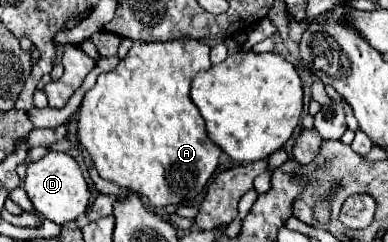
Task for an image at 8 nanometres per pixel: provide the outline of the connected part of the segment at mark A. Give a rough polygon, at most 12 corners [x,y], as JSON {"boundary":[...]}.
{"boundary":[[204,41],[134,43],[84,95],[102,179],[180,205],[222,149],[190,99]]}

